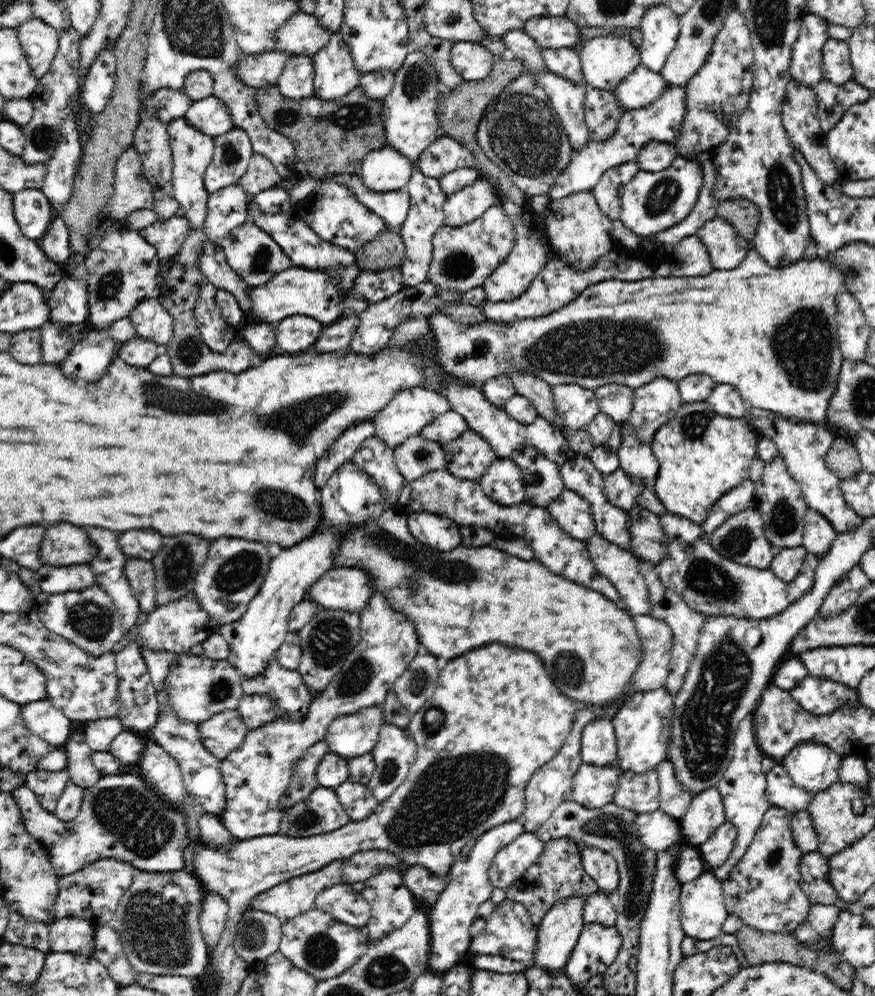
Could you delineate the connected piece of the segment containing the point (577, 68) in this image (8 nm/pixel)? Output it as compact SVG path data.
M544 48L542 55L544 55L544 62L548 71L562 78L567 78L578 86L584 83L581 60L577 51L572 48Z

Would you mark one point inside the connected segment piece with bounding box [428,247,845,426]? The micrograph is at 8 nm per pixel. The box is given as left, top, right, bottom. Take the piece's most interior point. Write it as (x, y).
(770, 332)

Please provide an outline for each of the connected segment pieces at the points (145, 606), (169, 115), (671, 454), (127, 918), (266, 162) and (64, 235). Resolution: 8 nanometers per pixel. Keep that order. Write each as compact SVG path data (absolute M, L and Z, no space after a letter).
M129 558L125 568L128 582L138 599L139 609L149 615L156 605L154 565L151 561Z
M159 88L145 104L154 111L158 119L168 124L175 118L184 117L193 100L183 88Z
M707 402L684 403L677 410L674 419L658 428L651 442L651 451L658 461L659 469L652 490L668 512L686 517L696 524L702 524L708 516L710 508L736 488L744 479L749 478L750 463L757 456L759 434L741 417L729 418L715 414L709 409Z
M138 872L136 874L132 885L123 894L123 898L119 901L119 906L117 907L115 913L115 920L111 923L112 927L118 933L119 941L122 943L124 954L131 964L133 970L136 970L139 974L152 974L157 976L182 976L190 979L201 979L202 975L207 972L208 966L210 964L209 960L204 960L204 940L200 936L199 929L199 918L201 914L202 904L204 901L204 896L206 890L204 889L201 881L194 875L193 872Z
M254 153L250 158L247 171L240 177L238 183L251 197L262 190L276 187L280 178L281 176L270 159Z
M58 216L51 220L45 235L38 239L39 247L46 256L56 264L65 263L71 256L69 230L63 219Z

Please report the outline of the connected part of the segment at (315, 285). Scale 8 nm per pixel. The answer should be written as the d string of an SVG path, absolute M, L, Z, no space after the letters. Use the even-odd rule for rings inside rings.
M288 267L288 270L278 272L270 278L264 286L250 289L250 312L261 321L275 324L287 316L311 316L322 322L324 326L330 325L340 319L341 304L340 291L326 271L310 270L304 267Z

